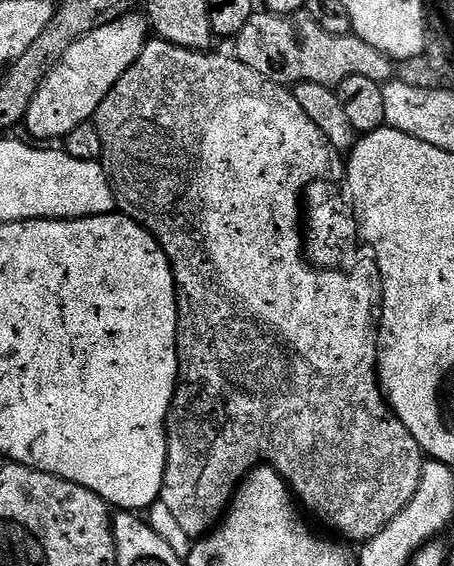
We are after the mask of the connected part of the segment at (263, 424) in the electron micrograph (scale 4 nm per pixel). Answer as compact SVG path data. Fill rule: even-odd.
M160 38L150 39L146 43L145 49L139 54L137 61L122 74L119 82L115 82L111 94L107 94L107 98L103 98L103 102L99 106L95 123L99 130L99 138L103 138L103 154L100 163L105 165L105 173L109 176L113 187L113 197L117 203L116 211L123 216L129 216L132 220L137 220L139 226L146 228L155 237L163 254L167 254L167 258L171 262L173 281L177 287L177 389L173 395L173 404L169 407L169 420L165 423L167 466L163 474L160 503L165 504L167 510L171 510L171 515L179 521L179 526L183 526L184 532L190 538L200 538L217 527L230 507L233 494L241 481L245 479L245 475L252 468L265 465L275 469L285 480L294 497L299 501L300 507L306 513L308 513L307 511L314 512L327 527L334 528L342 536L338 536L342 541L364 542L375 538L375 534L379 534L379 530L383 530L383 526L387 526L387 522L391 522L391 518L395 518L395 514L399 514L399 510L403 510L403 506L407 506L407 502L411 502L411 498L415 498L415 490L419 490L419 478L423 474L426 457L415 442L415 438L411 438L411 430L407 430L407 426L403 426L403 422L399 422L397 415L389 408L389 404L385 401L385 395L381 392L381 386L377 383L377 333L379 329L374 324L369 324L371 293L360 283L351 282L345 276L325 276L325 272L309 272L309 268L305 268L305 264L301 264L301 243L297 237L297 188L307 186L307 182L312 182L314 178L320 176L337 176L337 163L343 159L342 153L334 148L333 143L323 134L323 130L319 130L319 126L315 126L315 122L311 122L311 118L307 118L303 106L299 106L299 102L288 87L263 78L263 74L255 74L255 70L251 70L251 66L243 66L243 62L238 60L236 55L216 56L213 50L204 52L187 50L183 46L175 46Z

